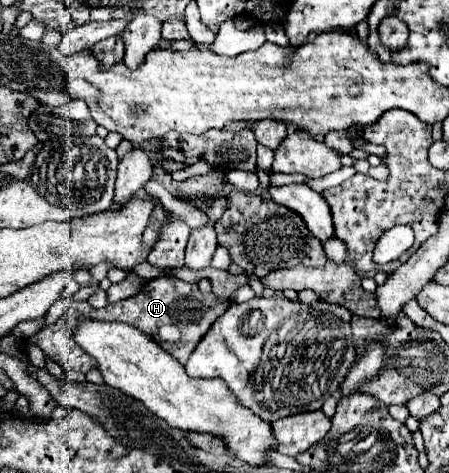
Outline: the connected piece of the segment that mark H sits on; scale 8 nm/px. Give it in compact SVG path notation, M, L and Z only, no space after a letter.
M158 277L146 281L138 295L116 301L114 305L106 305L104 309L92 309L86 301L80 303L74 301L74 309L70 309L70 315L82 313L96 319L124 321L136 325L140 331L148 333L164 351L168 351L172 357L176 357L180 363L186 365L198 341L206 335L212 323L230 307L230 303L232 303L230 299L218 299L212 291L202 295L196 283L186 283L178 277Z

